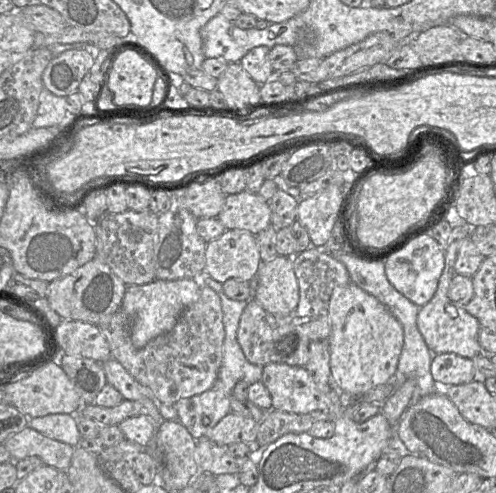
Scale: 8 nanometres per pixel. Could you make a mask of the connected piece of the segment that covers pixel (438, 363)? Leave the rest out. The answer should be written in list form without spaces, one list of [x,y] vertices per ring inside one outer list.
[[[455,353],[433,355],[430,373],[440,387],[466,384],[478,378],[472,359]]]

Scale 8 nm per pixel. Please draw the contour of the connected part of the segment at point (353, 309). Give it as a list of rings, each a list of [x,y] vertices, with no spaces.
[[[352,282],[333,290],[328,311],[331,328],[330,371],[338,387],[347,393],[363,395],[379,385],[390,383],[396,372],[404,344],[404,333],[400,322],[378,299]]]

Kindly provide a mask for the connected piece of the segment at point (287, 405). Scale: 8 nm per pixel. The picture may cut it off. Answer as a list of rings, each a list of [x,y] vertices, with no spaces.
[[[270,363],[263,368],[261,382],[269,391],[274,410],[307,414],[329,406],[328,393],[317,388],[305,367]]]

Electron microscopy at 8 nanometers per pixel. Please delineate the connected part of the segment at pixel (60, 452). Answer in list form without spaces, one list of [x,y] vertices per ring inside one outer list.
[[[28,426],[7,438],[2,444],[13,461],[37,456],[45,465],[58,471],[67,470],[74,451],[73,446],[46,437]]]

